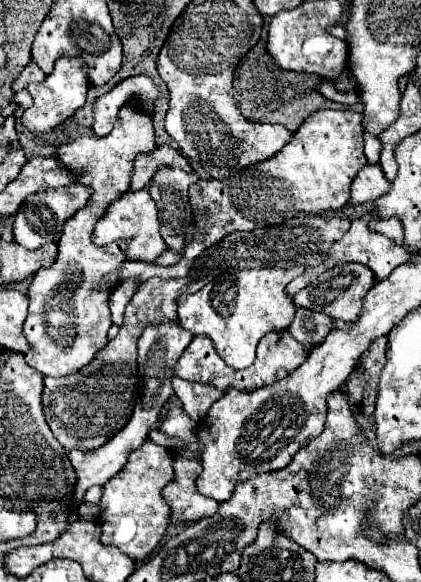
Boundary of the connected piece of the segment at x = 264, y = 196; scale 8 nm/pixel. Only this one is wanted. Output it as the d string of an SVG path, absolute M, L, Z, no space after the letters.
M319 110L313 112L301 126L299 130L293 134L291 142L279 150L279 154L275 154L273 158L263 160L261 164L249 166L247 170L235 172L233 176L229 176L227 180L197 180L195 184L189 186L189 202L193 208L193 216L195 216L195 226L193 226L193 242L189 242L189 246L185 248L183 258L173 264L173 266L157 266L157 264L149 264L149 262L133 262L127 260L117 276L117 284L121 284L127 278L139 278L141 282L151 278L151 276L159 276L159 278L181 278L187 276L195 258L209 246L221 242L227 234L231 232L243 232L243 230L257 230L257 228L265 228L265 226L273 226L273 224L281 224L283 220L295 216L297 212L313 212L313 214L323 214L329 210L339 210L347 204L349 200L349 188L351 182L355 180L355 174L367 164L367 158L364 154L363 141L363 114L359 112L351 112L351 110Z

